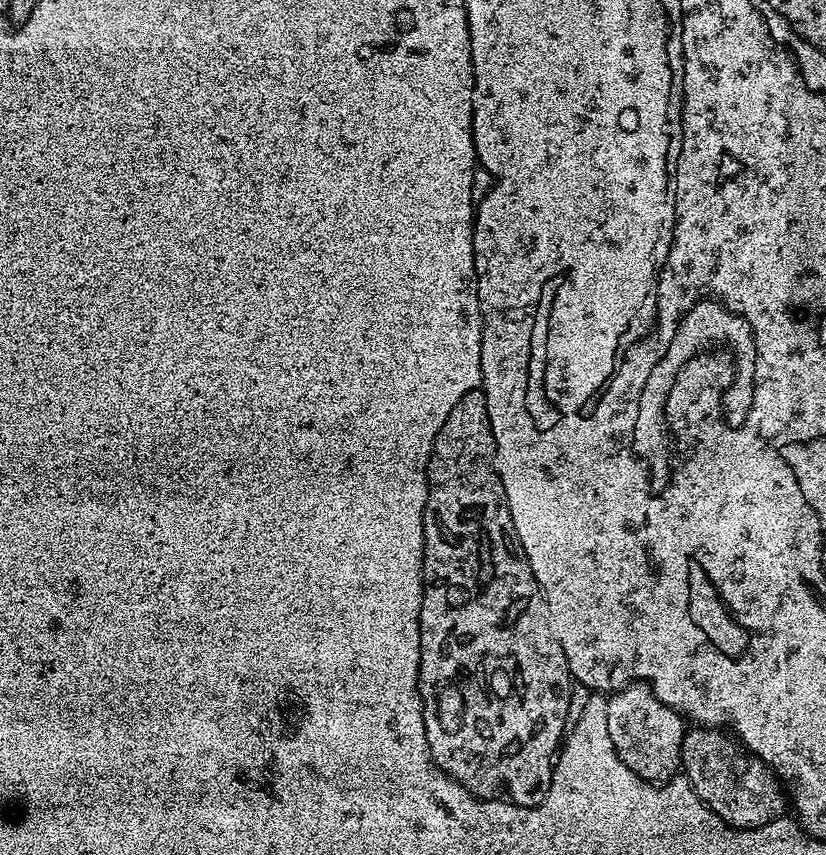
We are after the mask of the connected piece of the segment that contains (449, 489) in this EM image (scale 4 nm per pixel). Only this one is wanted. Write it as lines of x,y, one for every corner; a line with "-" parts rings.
483,387
475,388
470,390
470,394
463,396
458,402
458,406
454,406
454,410
450,410
446,422
442,422
442,430
438,430
438,438
432,444
432,456
428,459
428,501
424,507
424,593
422,594
422,610
420,611
420,700
424,704
424,733
426,734
426,742
430,746
430,754
434,758
436,765
446,775
453,776
462,787
470,790
473,796
481,800
505,799
513,804
521,804
524,808
537,808
547,798
550,790
552,765
562,747
562,741
566,735
566,725
569,723
568,707
572,704
572,688
574,689
574,681
571,672
568,671
566,654
562,654
562,646
558,642
558,638
554,638
554,634
550,630
548,607
544,601
544,593
541,592
538,582
528,565
528,559
524,556
522,546
516,537
514,522
510,518
510,510
506,502
506,494
502,490
500,475
496,473
496,443
494,442
494,430
490,426
490,414
486,410
484,389

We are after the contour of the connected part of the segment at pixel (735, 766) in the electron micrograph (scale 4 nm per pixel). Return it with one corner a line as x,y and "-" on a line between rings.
707,726
689,727
684,733
680,751
680,768
692,789
698,794
700,801
710,805
712,811
718,814
718,818
725,820
731,827
757,828
785,815
786,789
783,783
768,764
762,762
762,758
758,758
753,752
748,751
745,744
741,744
735,735
729,734
727,731

